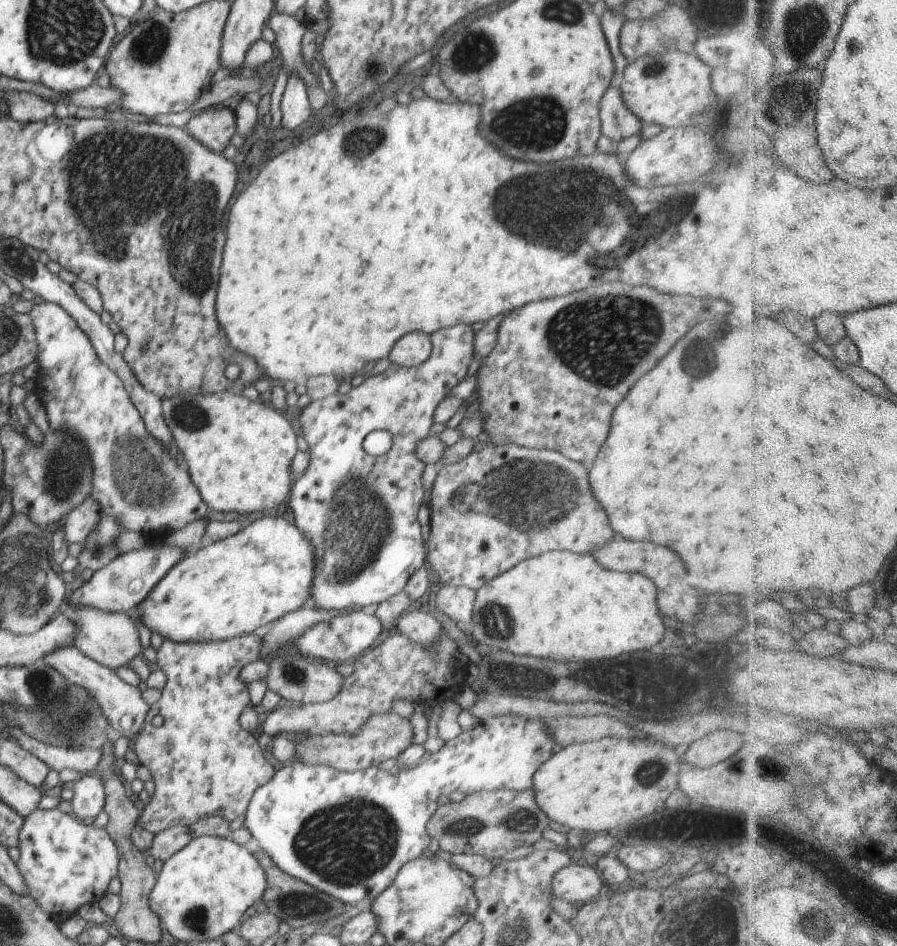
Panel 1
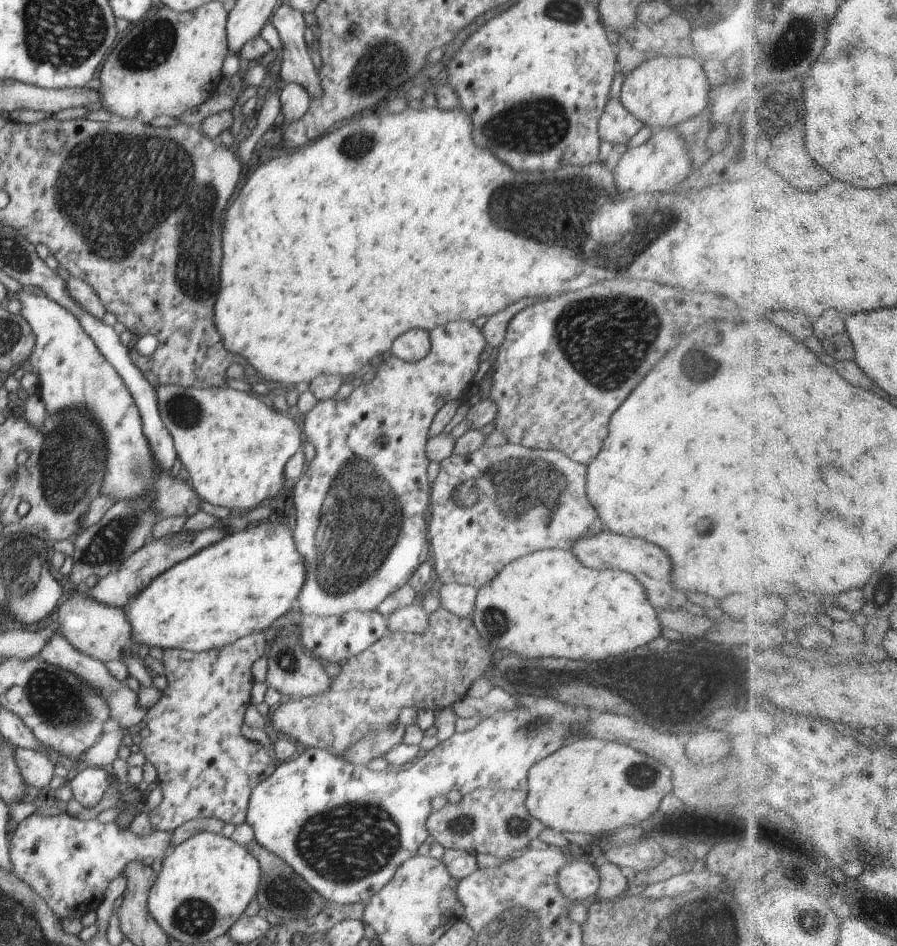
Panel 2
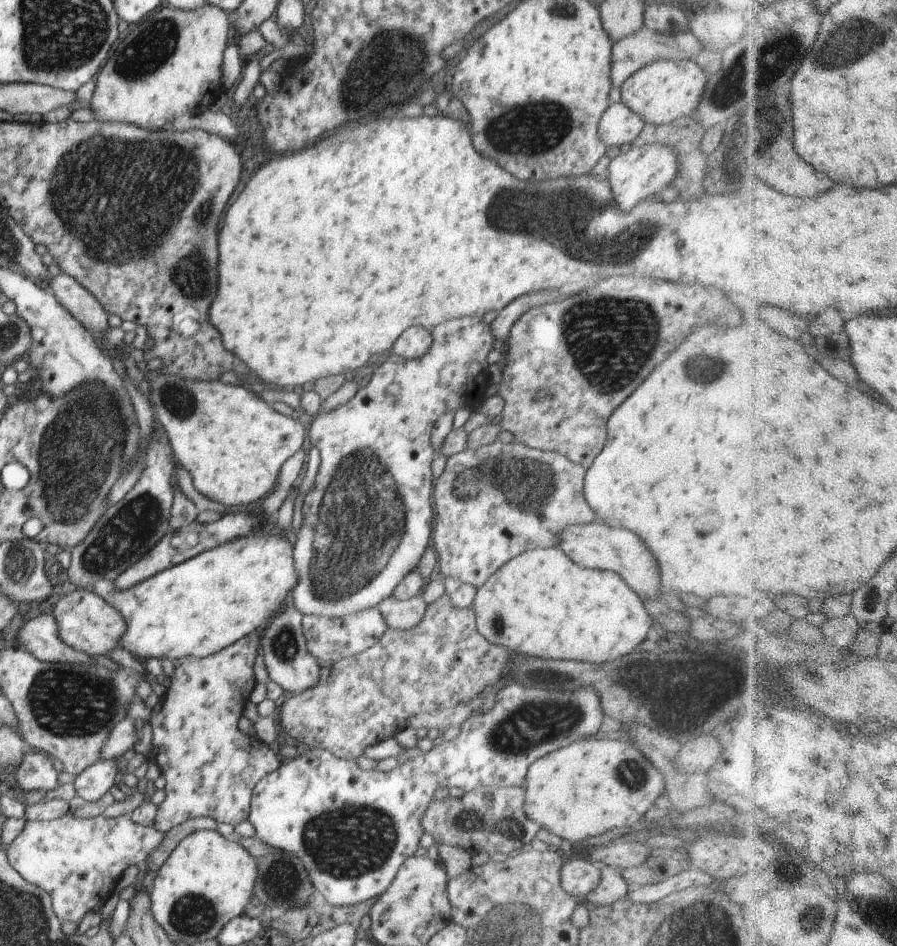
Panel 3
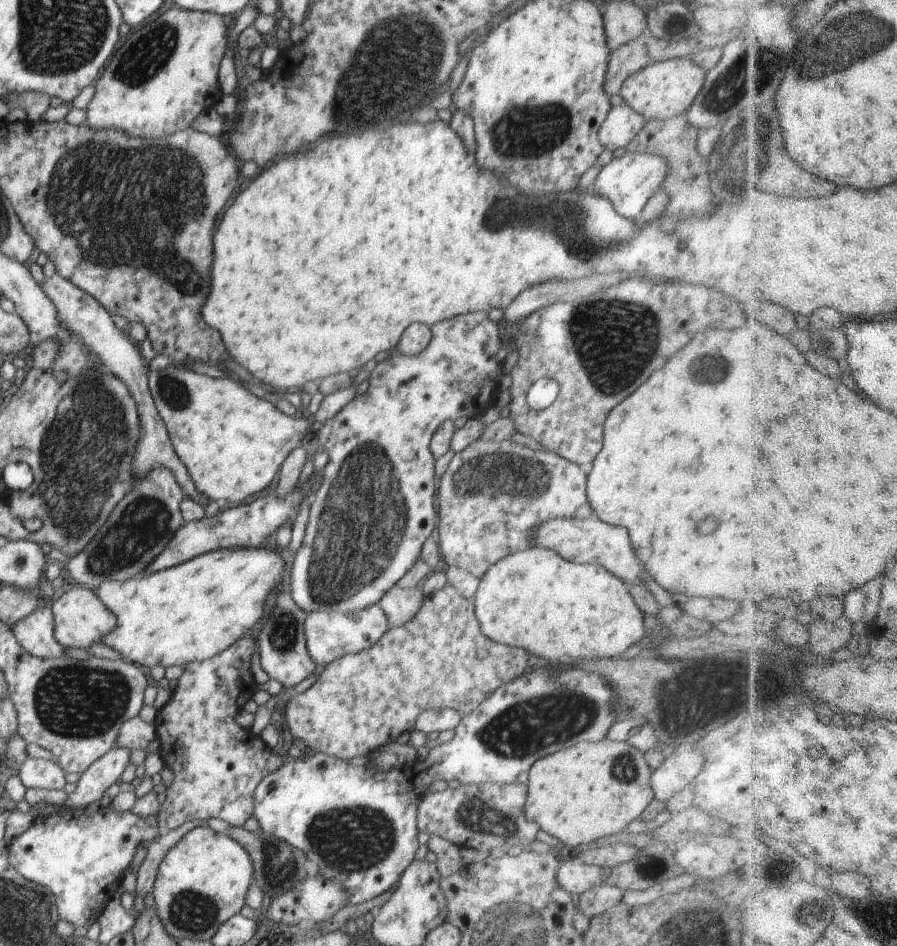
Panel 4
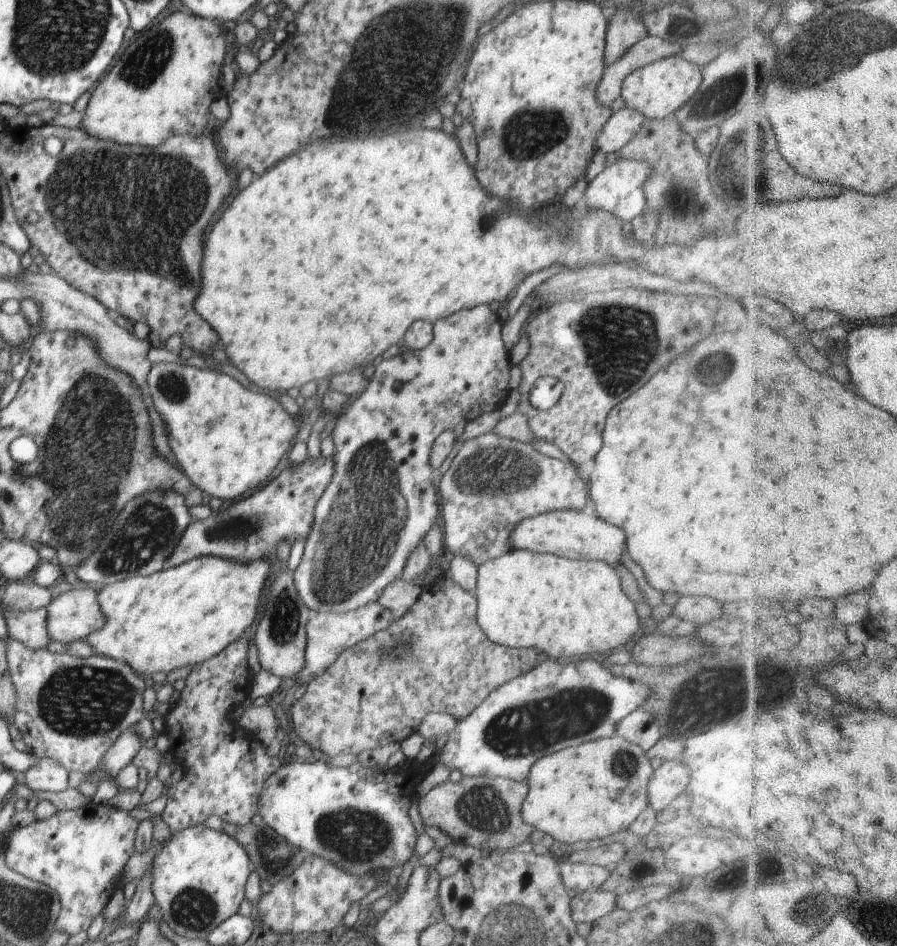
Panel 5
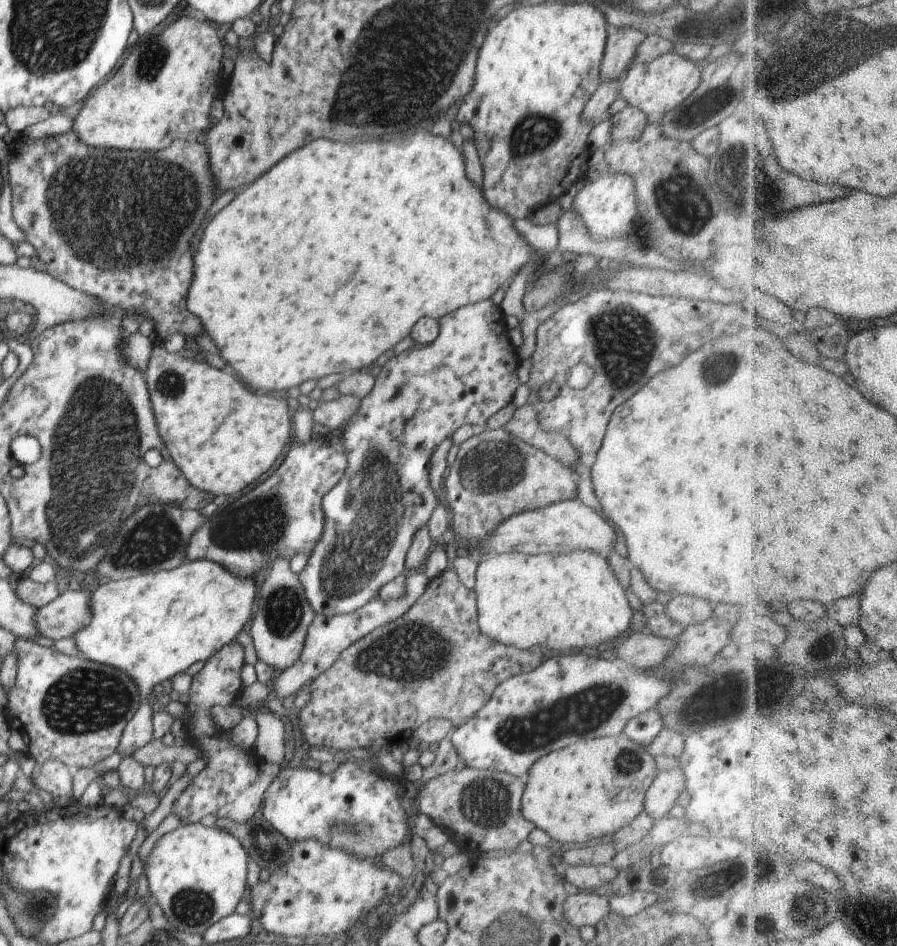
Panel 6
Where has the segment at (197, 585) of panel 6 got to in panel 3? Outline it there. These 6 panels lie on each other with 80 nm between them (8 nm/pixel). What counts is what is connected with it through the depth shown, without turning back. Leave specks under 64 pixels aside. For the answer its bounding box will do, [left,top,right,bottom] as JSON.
[73,525,298,802]

